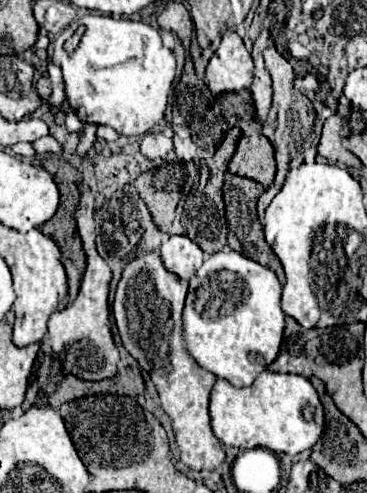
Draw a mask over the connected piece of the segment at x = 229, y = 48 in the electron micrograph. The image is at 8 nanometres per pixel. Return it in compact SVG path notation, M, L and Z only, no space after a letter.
M227 30L223 34L219 50L213 54L207 66L207 86L211 94L235 92L249 88L253 82L253 58L247 52L241 36Z

